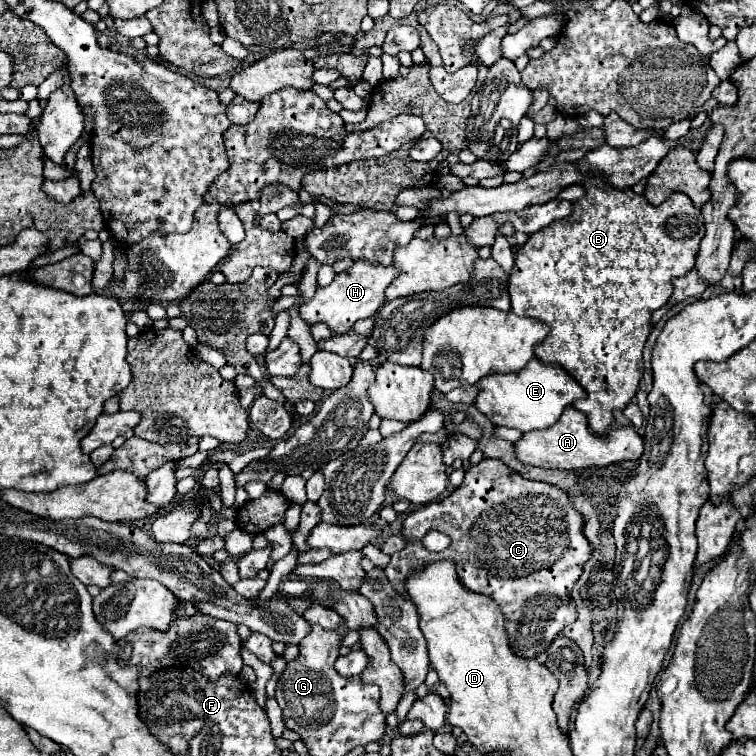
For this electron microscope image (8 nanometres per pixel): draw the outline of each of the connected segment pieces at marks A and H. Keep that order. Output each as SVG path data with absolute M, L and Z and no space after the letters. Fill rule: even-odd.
M566 408L560 420L544 430L526 432L518 442L514 442L514 454L524 464L542 466L542 468L558 468L558 470L578 470L590 466L608 466L612 462L622 460L638 460L644 452L644 440L636 434L634 428L618 428L610 430L606 436L596 436L590 426L586 414L576 408Z
M356 260L350 270L336 274L334 282L326 288L318 288L314 298L300 306L300 318L306 324L326 322L334 334L346 334L350 326L362 318L370 318L386 300L386 286L398 276L398 268L370 264L370 260Z

